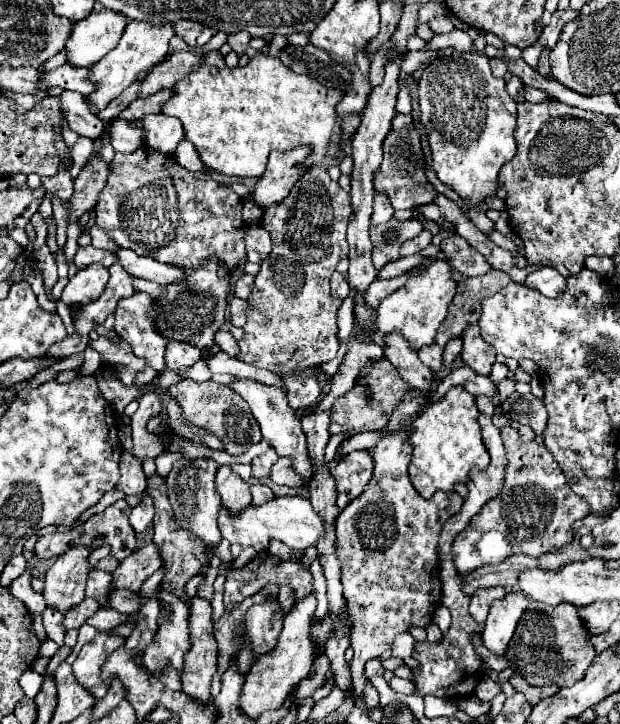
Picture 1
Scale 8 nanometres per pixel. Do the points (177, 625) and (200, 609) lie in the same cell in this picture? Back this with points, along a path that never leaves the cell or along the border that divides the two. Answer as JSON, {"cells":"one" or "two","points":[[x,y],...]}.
{"cells":"two","points":[[182,692],[181,677],[185,665],[187,664],[186,656],[187,653],[189,653],[191,646],[189,603]]}

